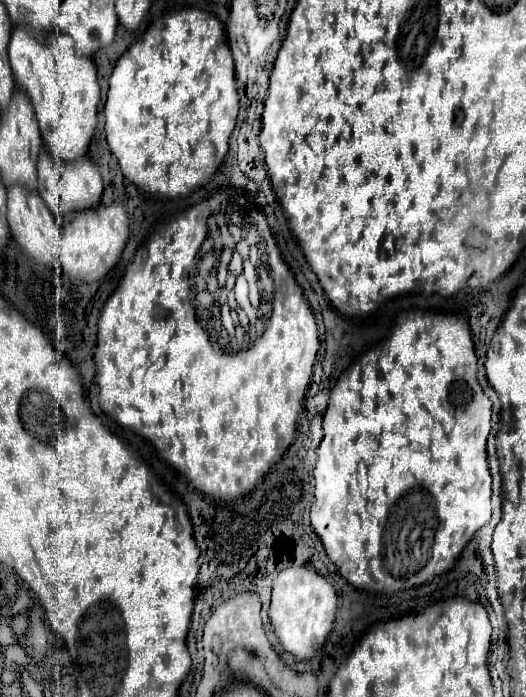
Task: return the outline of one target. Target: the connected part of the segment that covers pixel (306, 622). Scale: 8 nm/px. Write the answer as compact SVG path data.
M306 563L300 567L288 567L274 577L268 615L282 647L296 659L310 659L320 651L322 643L332 631L336 605L338 599L334 587L312 565Z

